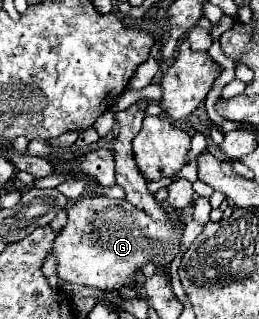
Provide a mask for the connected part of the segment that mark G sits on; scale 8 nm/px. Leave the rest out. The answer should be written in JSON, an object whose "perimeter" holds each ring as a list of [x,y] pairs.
{"perimeter":[[[82,197],[68,207],[68,223],[60,231],[54,241],[52,255],[58,257],[58,275],[62,281],[80,283],[88,287],[100,287],[108,291],[118,291],[126,287],[126,281],[134,277],[134,273],[142,271],[146,263],[154,263],[156,267],[170,267],[170,263],[182,251],[182,231],[174,233],[174,223],[154,221],[142,209],[134,209],[128,201],[118,201],[110,197]]]}

